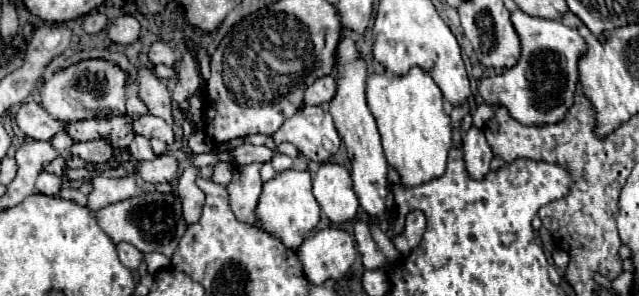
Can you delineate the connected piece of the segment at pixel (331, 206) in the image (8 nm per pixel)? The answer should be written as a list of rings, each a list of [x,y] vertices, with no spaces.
[[[325,163],[313,177],[313,195],[333,225],[351,221],[357,215],[359,201],[353,191],[351,175],[345,167]]]

